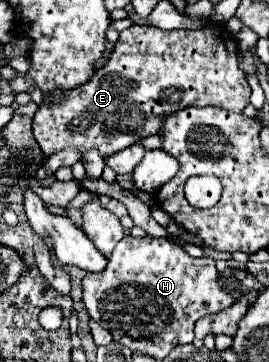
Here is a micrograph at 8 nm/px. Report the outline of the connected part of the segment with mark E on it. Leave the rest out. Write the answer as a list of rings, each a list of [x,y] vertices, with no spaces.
[[[131,24],[127,30],[123,30],[119,34],[119,40],[115,42],[115,48],[113,52],[109,54],[107,62],[95,72],[95,76],[91,76],[85,84],[77,86],[77,88],[71,88],[69,92],[49,92],[49,96],[43,96],[43,102],[33,118],[33,134],[35,134],[35,140],[37,144],[41,146],[43,154],[45,156],[51,156],[59,150],[65,150],[65,148],[77,148],[81,154],[85,154],[87,150],[99,150],[99,154],[103,158],[107,156],[113,156],[115,152],[121,152],[125,148],[129,148],[131,144],[151,136],[151,134],[157,134],[161,130],[161,124],[165,122],[165,118],[169,114],[173,114],[175,110],[181,110],[181,108],[189,108],[189,106],[217,106],[217,108],[223,108],[227,112],[235,112],[235,114],[243,114],[243,108],[249,104],[249,96],[251,96],[251,88],[247,84],[247,78],[245,78],[245,72],[239,70],[237,66],[237,40],[235,36],[221,24],[207,24],[205,28],[201,30],[161,30],[161,28],[155,28],[155,26],[145,26],[145,24]]]

